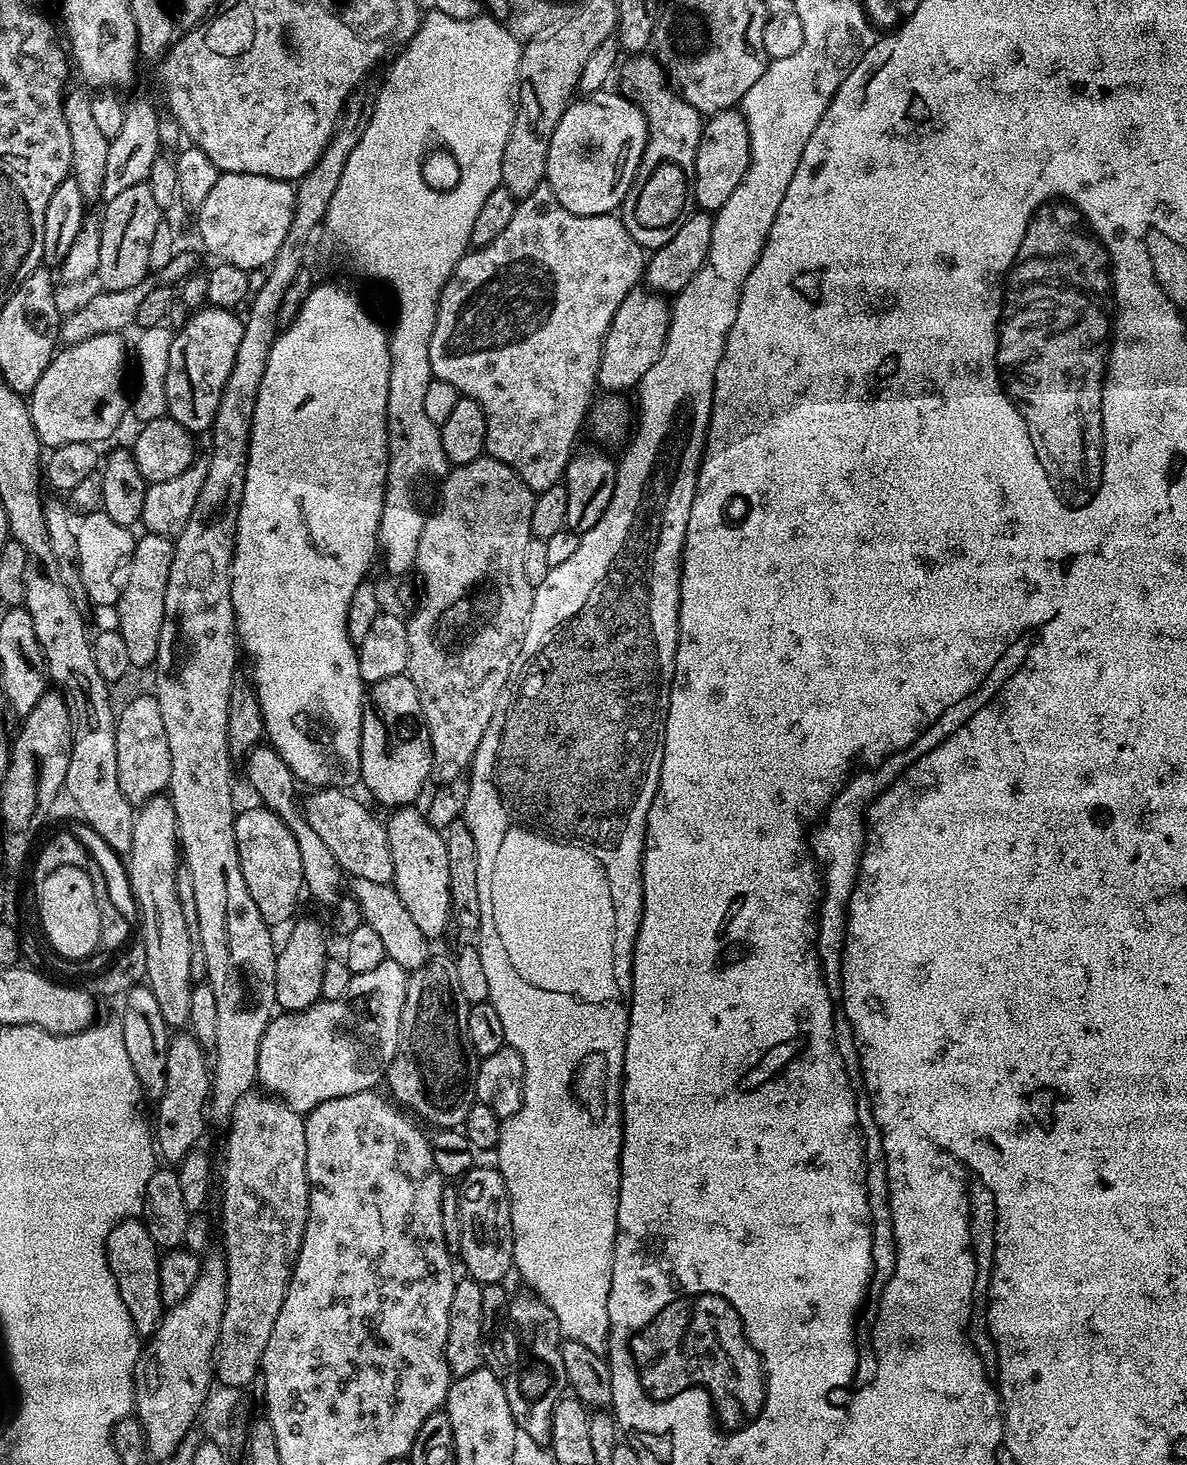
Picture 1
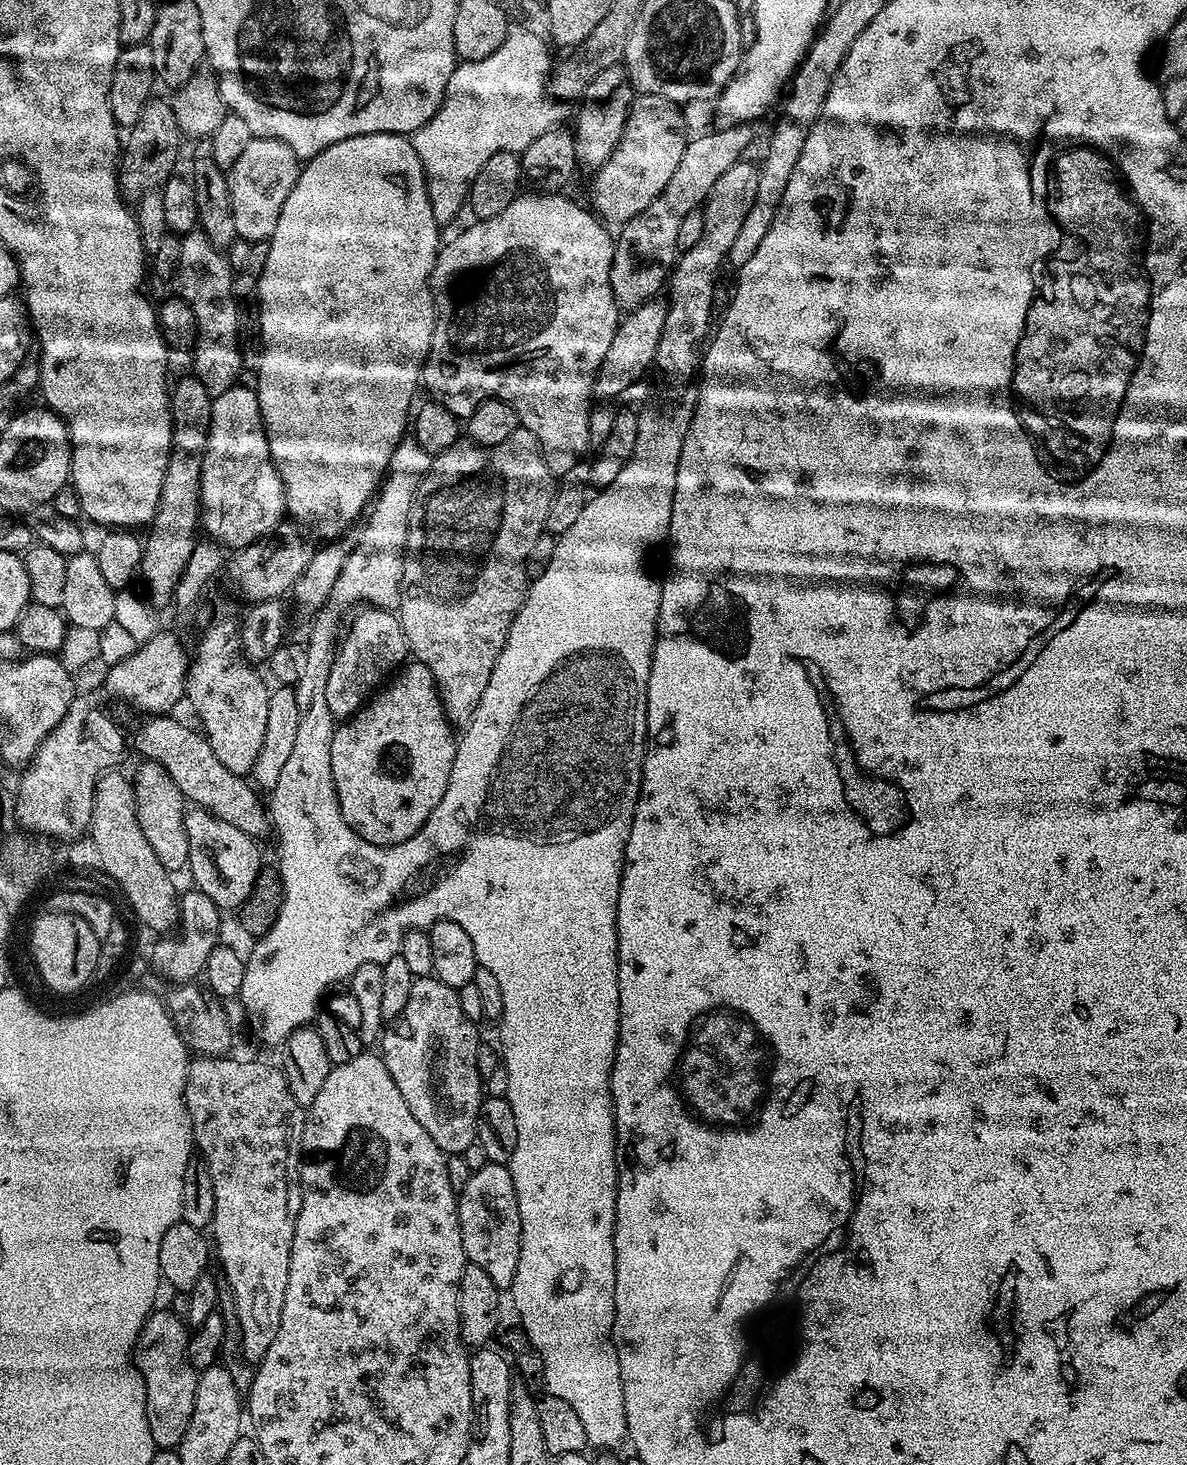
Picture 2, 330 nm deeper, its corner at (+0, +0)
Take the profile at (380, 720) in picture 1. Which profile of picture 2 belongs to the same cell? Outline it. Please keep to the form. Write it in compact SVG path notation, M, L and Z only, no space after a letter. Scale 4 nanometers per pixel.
M419 662L405 663L355 716L347 717L337 727L330 742L330 770L344 821L366 842L383 848L418 834L446 794L458 743L457 733L452 732L454 726L444 712L432 671Z

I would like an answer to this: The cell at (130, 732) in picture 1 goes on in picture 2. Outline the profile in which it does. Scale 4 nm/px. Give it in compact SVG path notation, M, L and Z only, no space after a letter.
M144 760L141 768L134 775L134 798L136 799L136 813L138 826L142 826L142 834L146 834L146 842L150 842L154 854L158 854L158 862L173 874L178 870L187 869L190 842L186 838L184 814L186 801L182 790L174 783L174 778L166 774L166 770L157 760Z

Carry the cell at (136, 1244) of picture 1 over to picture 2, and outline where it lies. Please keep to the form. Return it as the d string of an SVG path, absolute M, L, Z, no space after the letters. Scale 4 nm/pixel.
M153 1310L144 1320L140 1337L136 1339L134 1359L146 1386L146 1418L150 1422L150 1438L154 1438L157 1449L179 1449L186 1434L186 1426L194 1414L194 1394L198 1390L197 1368L188 1360L188 1338L190 1332L185 1321L170 1310Z

